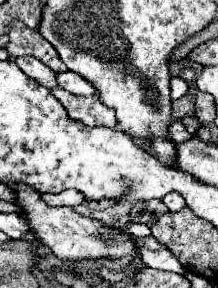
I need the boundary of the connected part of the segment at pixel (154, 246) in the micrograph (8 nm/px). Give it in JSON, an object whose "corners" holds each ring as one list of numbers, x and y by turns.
{"corners":[[19,185,17,189,17,197,19,197,19,207,21,213,29,219,31,231,35,233,35,237,45,243,55,257,59,257,61,261,85,261,85,259,123,259,129,255,139,253,139,247,147,247,151,251,159,251,159,249,167,249,165,245,161,245,153,235,149,237,141,237,135,239,129,231,125,229,117,229,111,227,99,219,89,219,83,217,79,213,75,213,69,207,49,207,39,199,39,193,35,193,33,189,27,189,25,185]]}

